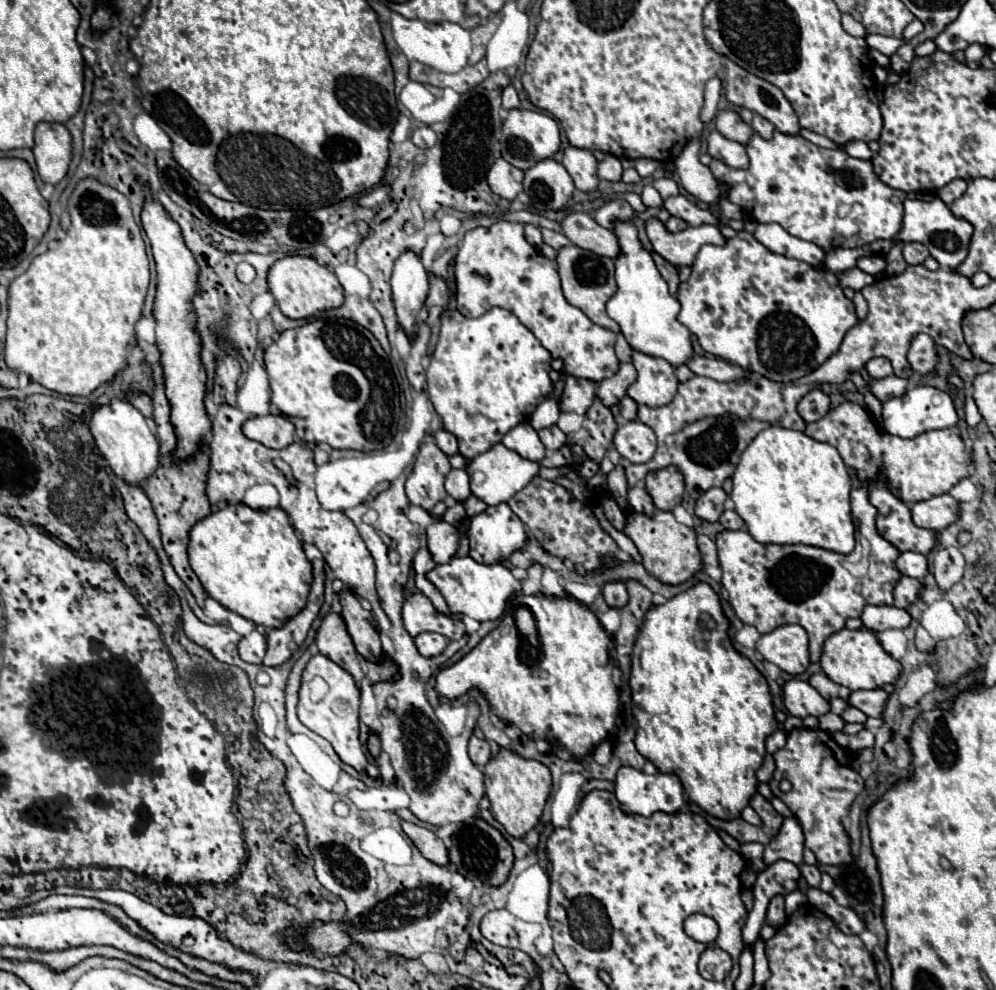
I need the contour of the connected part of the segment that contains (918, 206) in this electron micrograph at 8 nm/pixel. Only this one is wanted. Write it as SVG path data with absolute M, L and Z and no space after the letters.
M933 198L929 202L925 200L905 200L905 216L901 232L895 236L895 240L903 242L921 242L929 248L931 256L941 264L941 268L957 268L969 254L969 244L973 236L973 224L957 218L941 198Z

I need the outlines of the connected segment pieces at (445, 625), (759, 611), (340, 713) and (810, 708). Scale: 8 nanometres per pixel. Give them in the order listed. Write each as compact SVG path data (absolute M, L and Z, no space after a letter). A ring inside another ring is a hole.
M421 592L405 600L403 622L411 636L417 636L421 632L437 632L443 634L447 640L459 640L461 636L465 636L465 624L435 610L431 600L425 598Z
M865 484L851 490L851 510L853 516L859 518L859 536L863 536L871 546L869 570L863 578L855 578L843 566L843 562L855 562L853 556L843 556L805 544L761 544L753 540L747 530L723 530L715 538L717 558L723 572L721 584L729 592L737 618L743 624L755 626L759 634L767 634L783 624L803 626L809 634L811 662L819 662L823 642L831 634L839 632L847 618L861 616L861 606L891 606L893 586L901 578L901 572L895 566L895 560L901 552L883 536L879 536L875 528L877 508L869 502L869 488Z
M315 654L303 670L297 714L299 714L299 720L309 730L313 730L315 734L331 742L335 754L343 764L353 766L357 772L367 770L367 756L363 752L363 744L359 742L359 690L355 686L353 676L345 672L341 666L337 666L335 662L331 662L329 658L325 658L323 654ZM315 678L321 678L327 684L327 692L321 698L313 696L313 690L311 690L311 682Z
M791 679L783 687L783 704L791 716L823 716L829 712L829 702L808 682Z

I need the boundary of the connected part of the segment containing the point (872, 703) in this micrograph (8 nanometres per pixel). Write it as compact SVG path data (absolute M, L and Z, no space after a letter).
M857 690L849 696L849 704L863 710L867 716L881 716L887 704L889 692L885 690Z

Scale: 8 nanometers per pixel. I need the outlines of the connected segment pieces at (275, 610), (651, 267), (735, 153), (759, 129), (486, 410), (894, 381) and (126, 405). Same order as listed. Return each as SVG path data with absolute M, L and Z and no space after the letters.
M245 504L227 506L199 520L189 536L193 572L205 592L227 610L265 628L277 628L305 608L313 582L311 562L281 508L263 512Z
M617 222L613 230L621 244L621 256L615 258L615 278L619 290L607 302L607 314L621 326L621 334L637 352L663 358L671 366L687 364L693 358L691 332L677 320L679 302L669 294L667 282L661 278L655 262L637 238L637 228L631 222Z
M717 130L709 134L709 138L707 138L707 148L709 148L709 154L711 154L715 160L721 160L721 162L725 162L725 164L731 166L731 168L737 168L737 170L749 168L749 156L747 156L747 152L745 152L745 146L739 144L739 142L727 140L727 138L721 136Z
M755 114L755 118L753 118L753 130L761 136L761 138L765 138L765 140L769 140L771 136L773 136L773 132L775 132L775 128L773 128L773 124L771 122L767 122L765 118L761 118L761 116L757 116Z
M491 308L479 318L467 318L457 310L443 312L439 342L427 368L427 394L443 420L443 428L457 438L459 454L463 458L483 454L489 446L499 444L511 428L529 420L535 408L553 392L549 364L551 354L541 346L533 332L505 308Z
M887 376L887 378L875 380L875 382L871 384L871 392L873 392L881 402L887 402L889 398L895 398L895 396L905 394L907 386L909 386L909 380L907 380L907 378Z
M111 400L107 406L101 406L95 410L91 418L91 434L103 454L103 458L109 462L111 470L123 478L129 484L141 486L149 474L153 474L159 466L159 442L155 434L151 432L145 416L127 400Z

